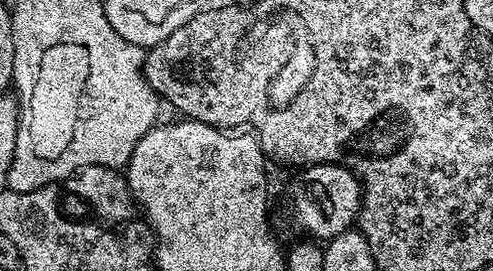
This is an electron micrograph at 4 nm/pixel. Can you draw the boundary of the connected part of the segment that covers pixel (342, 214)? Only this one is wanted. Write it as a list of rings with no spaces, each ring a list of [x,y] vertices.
[[[320,162],[317,166],[308,166],[294,182],[290,190],[290,206],[294,209],[294,222],[303,230],[303,235],[314,240],[329,240],[340,236],[357,223],[358,214],[362,211],[362,183],[346,166],[337,166],[331,162]]]

